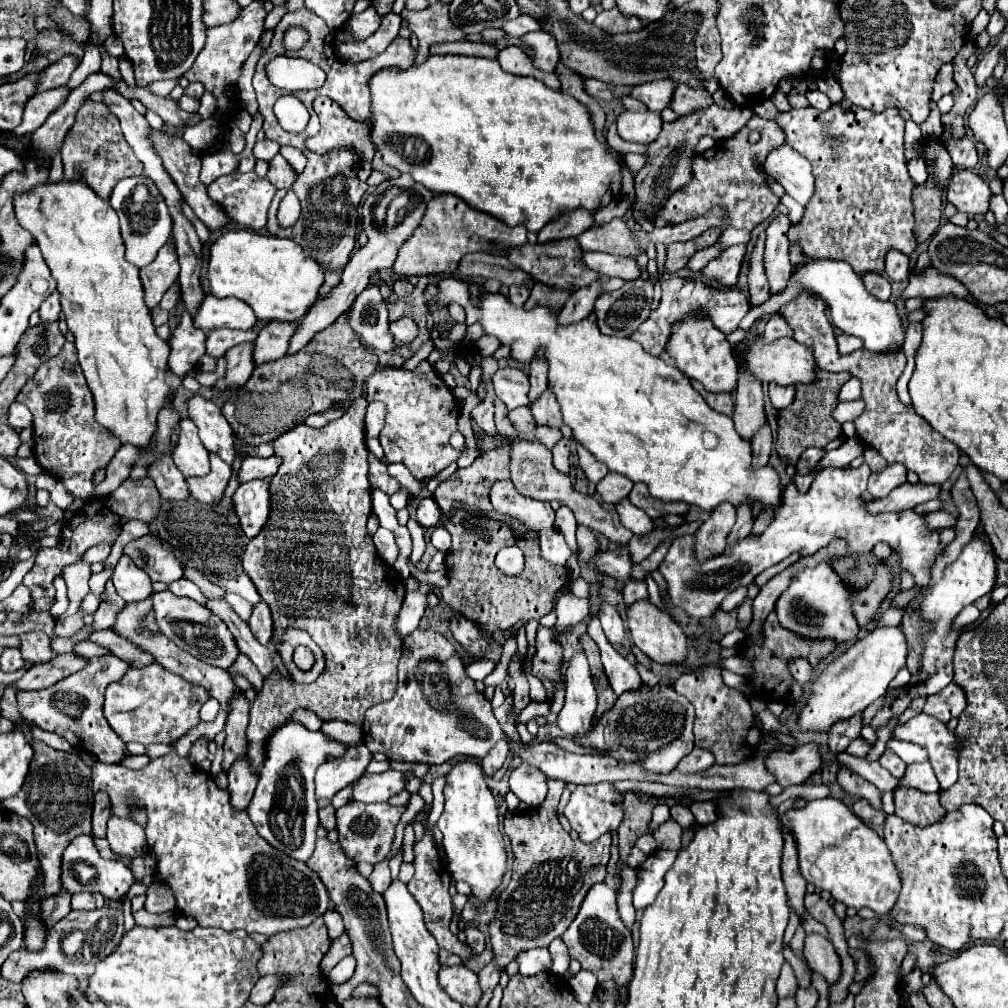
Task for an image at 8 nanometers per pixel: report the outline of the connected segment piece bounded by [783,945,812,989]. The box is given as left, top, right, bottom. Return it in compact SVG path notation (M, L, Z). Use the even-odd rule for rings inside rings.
M784 945L783 955L787 962L790 963L795 973L798 986L801 988L809 988L811 985L812 971L805 964L802 958L796 956L789 945Z

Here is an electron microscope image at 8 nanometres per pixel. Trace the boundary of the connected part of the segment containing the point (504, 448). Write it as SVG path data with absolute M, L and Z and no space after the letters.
M503 443L501 447L493 449L493 451L485 451L481 453L467 469L457 469L451 479L443 481L439 485L439 489L435 491L435 501L439 503L441 511L445 517L449 517L449 513L461 505L465 509L475 509L479 513L489 513L493 507L491 507L491 501L489 501L489 491L493 487L495 481L499 479L509 479L511 473L509 473L509 463L511 463L511 445Z

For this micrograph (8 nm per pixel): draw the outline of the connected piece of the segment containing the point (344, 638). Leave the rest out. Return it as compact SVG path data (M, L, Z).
M355 401L343 417L333 419L321 429L313 429L305 423L297 425L289 433L283 433L271 441L275 455L281 459L279 471L269 481L271 513L261 533L247 543L243 553L243 571L255 583L261 599L273 613L273 645L279 647L279 639L289 627L303 629L321 647L325 655L325 669L317 681L303 685L285 677L279 669L273 669L255 701L251 703L247 739L247 755L251 765L261 765L261 745L265 737L281 721L289 721L291 713L299 707L315 711L323 721L347 721L363 725L365 713L371 705L389 701L397 689L397 665L403 653L403 643L395 631L395 619L405 597L405 583L393 567L385 565L375 553L373 543L367 537L367 519L371 513L371 485L367 481L367 447L365 447L365 409L367 401Z

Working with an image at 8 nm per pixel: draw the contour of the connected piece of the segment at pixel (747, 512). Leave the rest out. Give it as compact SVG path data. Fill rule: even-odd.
M745 503L737 505L737 521L735 521L735 525L733 525L733 529L731 529L729 537L727 537L727 543L733 543L733 541L737 541L741 537L747 537L751 533L751 529L753 529L753 523L755 523L755 519L753 519L751 505L745 505Z

